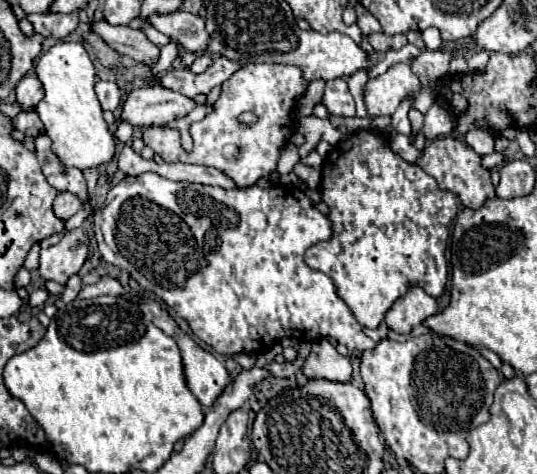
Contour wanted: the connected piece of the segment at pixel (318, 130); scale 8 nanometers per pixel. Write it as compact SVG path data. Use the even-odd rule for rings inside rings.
M315 116L297 118L297 128L305 134L305 144L299 148L301 156L307 156L319 144L319 140L325 140L327 144L335 146L337 142L341 142L341 140L351 136L351 134L345 134L345 132L333 128L333 124L327 118L319 120Z

